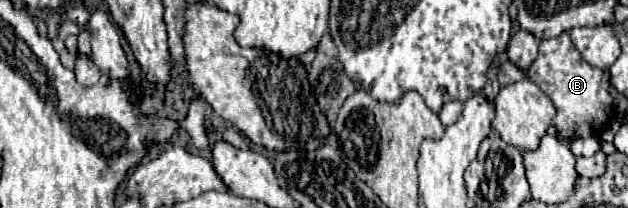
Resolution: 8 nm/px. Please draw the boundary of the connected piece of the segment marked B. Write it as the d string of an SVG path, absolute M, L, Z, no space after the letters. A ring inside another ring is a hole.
M568 32L540 42L538 58L526 70L526 76L554 102L556 116L552 124L566 140L600 136L612 120L612 98L608 94L608 82L602 78L602 70L590 66L574 48Z

